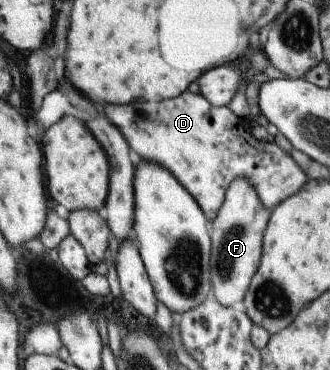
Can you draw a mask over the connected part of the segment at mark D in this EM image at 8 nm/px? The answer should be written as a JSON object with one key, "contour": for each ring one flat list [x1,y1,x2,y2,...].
{"contour":[[179,93,176,97,152,103,104,105,104,107,110,121,120,127,120,131,124,133,136,155,140,159,160,164,164,169,175,174,180,185,183,185,184,189,195,198,198,207,209,221,215,216,227,185,234,178,246,178,254,186,261,204,269,210,276,207,283,199,295,194,310,179,275,143,260,142,252,137,249,117,238,117,227,106,214,107,200,94]]}

